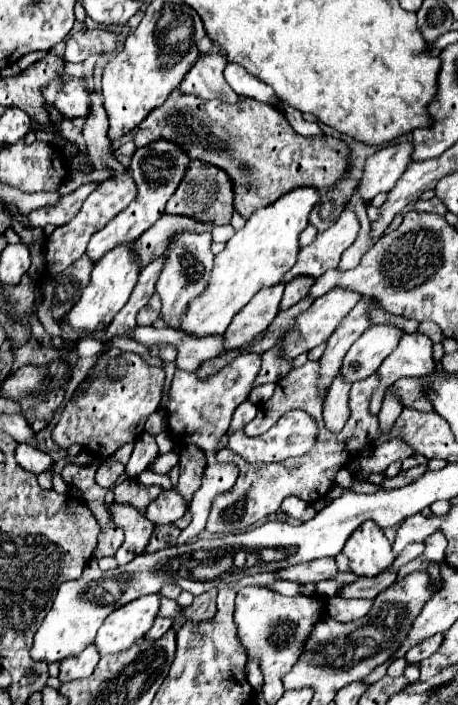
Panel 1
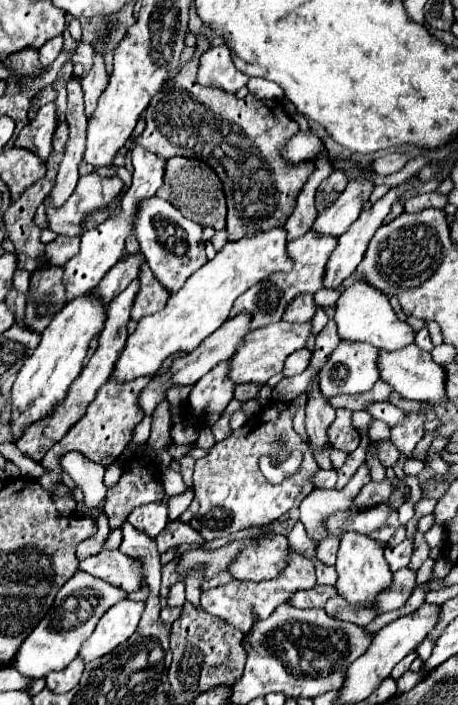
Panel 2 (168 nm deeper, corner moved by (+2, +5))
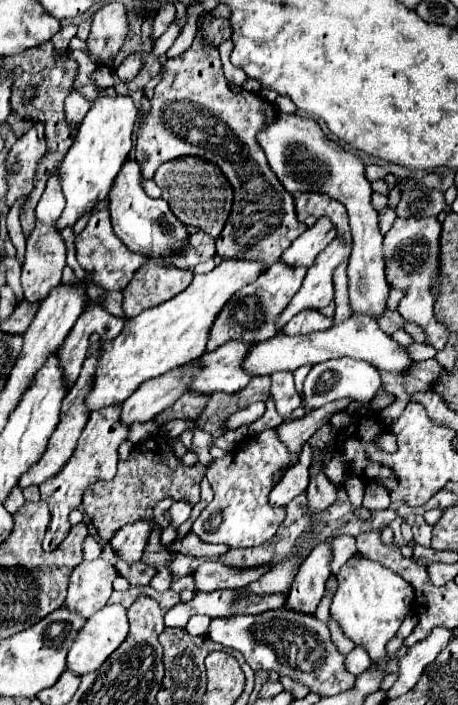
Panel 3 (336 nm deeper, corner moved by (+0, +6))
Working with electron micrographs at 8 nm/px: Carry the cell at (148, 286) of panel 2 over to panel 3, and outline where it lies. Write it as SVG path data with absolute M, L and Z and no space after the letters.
M146 261L146 265L138 269L130 285L126 285L126 289L122 291L126 317L138 317L142 311L172 299L174 295L184 291L190 281L190 269L170 269L158 263L154 265L154 261Z

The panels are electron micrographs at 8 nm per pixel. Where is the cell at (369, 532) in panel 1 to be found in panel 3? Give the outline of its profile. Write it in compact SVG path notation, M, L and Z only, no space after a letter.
M360 553L352 555L336 575L338 589L330 607L332 617L342 625L342 631L356 643L368 649L370 659L386 655L386 643L396 635L402 619L414 607L414 587L402 577L384 569L380 563L364 559Z

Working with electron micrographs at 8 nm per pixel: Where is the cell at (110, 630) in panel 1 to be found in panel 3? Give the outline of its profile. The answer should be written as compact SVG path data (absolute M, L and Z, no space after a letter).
M120 603L102 607L100 611L96 611L90 617L90 621L86 621L86 625L78 633L72 649L68 651L68 663L66 663L68 669L74 671L76 675L84 675L84 673L98 669L102 665L102 661L110 653L114 653L114 649L118 649L118 645L126 639L128 631L130 631L130 621L128 621L128 609L126 607L122 607Z

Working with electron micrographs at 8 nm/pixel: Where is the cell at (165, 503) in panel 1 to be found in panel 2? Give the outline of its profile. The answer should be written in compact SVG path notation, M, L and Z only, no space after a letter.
M152 502L148 506L140 506L132 510L132 514L128 516L128 522L136 530L144 532L148 538L154 540L168 524L168 506L164 502Z

